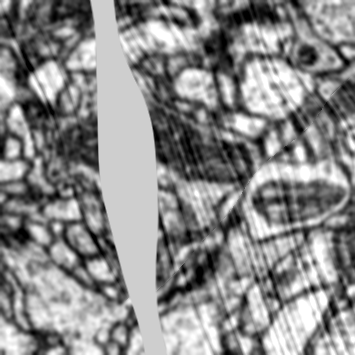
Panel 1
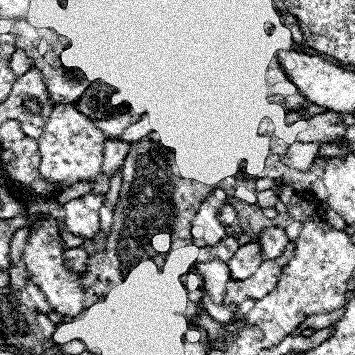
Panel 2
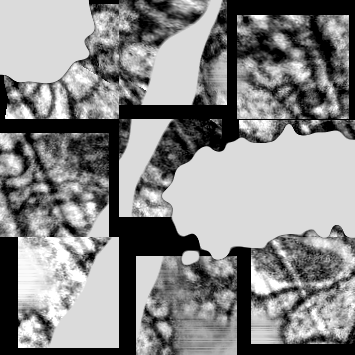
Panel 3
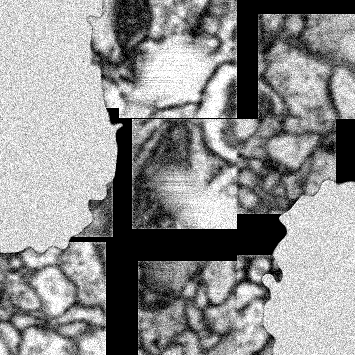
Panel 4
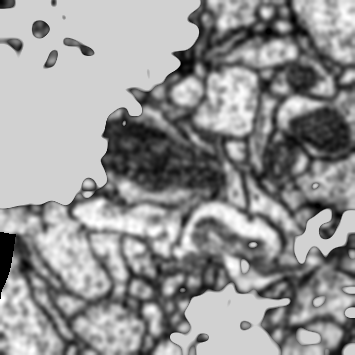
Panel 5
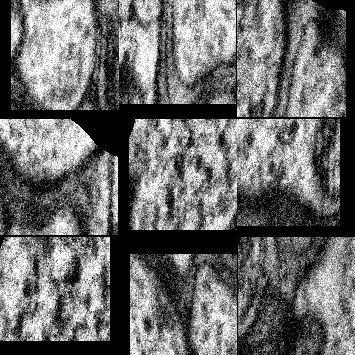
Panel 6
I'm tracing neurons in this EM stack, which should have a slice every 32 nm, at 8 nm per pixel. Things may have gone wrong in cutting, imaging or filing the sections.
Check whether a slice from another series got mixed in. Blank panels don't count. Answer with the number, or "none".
6

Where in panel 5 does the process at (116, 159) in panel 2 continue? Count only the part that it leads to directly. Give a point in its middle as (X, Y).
(237, 150)

